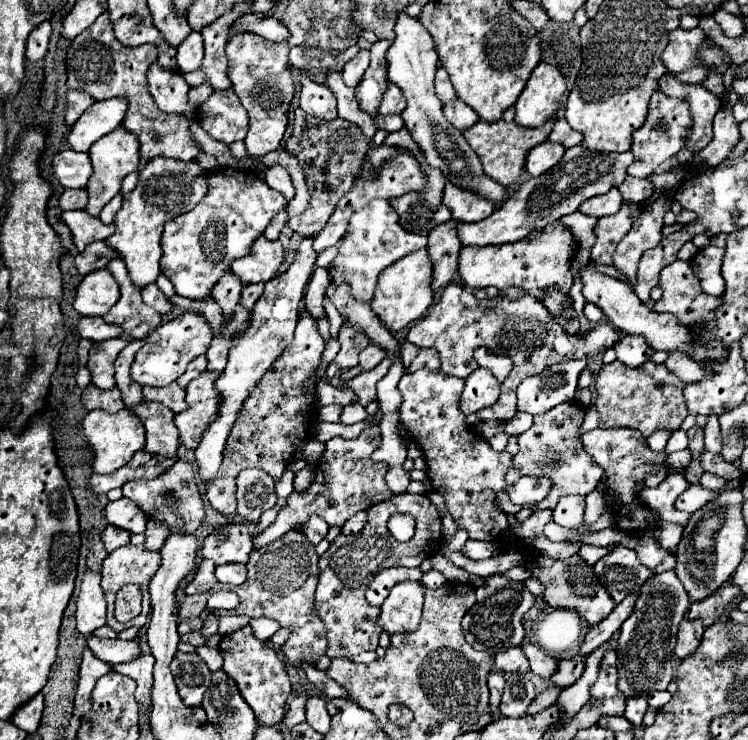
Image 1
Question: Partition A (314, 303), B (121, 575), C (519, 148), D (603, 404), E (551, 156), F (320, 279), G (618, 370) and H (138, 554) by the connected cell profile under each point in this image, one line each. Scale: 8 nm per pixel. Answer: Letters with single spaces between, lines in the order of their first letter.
A F
B H
C
D G
E

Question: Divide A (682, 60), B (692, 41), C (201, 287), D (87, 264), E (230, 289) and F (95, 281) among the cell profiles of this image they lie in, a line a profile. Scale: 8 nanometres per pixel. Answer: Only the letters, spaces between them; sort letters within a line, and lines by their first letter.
A B
C
D
E
F

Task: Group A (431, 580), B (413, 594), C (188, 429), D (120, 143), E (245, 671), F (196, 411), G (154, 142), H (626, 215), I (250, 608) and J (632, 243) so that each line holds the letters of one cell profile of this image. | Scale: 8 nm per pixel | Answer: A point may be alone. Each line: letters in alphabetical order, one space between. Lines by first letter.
A
B
C F
D
E
G
H
I
J

